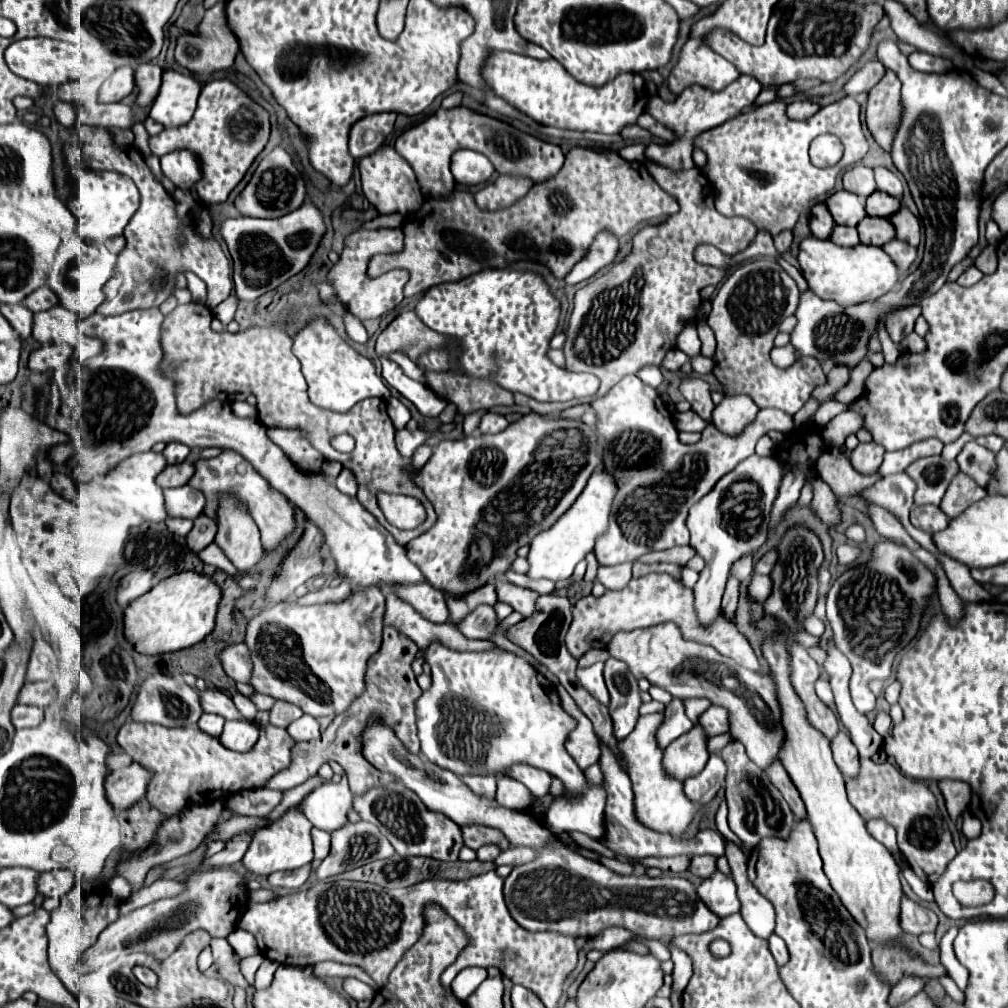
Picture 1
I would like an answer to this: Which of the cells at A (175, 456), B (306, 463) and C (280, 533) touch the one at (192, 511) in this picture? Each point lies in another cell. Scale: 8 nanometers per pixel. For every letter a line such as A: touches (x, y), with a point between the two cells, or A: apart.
A: apart
B: apart
C: touches (202, 495)

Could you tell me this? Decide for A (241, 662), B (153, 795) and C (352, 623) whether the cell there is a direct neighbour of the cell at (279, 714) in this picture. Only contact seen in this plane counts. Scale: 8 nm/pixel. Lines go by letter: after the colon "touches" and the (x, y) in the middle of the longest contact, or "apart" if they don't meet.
A: apart
B: touches (277, 726)
C: touches (291, 703)

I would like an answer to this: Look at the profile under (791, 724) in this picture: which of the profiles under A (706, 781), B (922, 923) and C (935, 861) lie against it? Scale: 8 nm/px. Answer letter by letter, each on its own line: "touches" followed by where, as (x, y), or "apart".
A: apart
B: touches (899, 914)
C: touches (851, 803)

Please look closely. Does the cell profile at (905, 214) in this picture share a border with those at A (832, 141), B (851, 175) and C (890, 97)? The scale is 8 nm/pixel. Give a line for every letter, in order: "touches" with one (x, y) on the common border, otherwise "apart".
A: apart
B: apart
C: apart

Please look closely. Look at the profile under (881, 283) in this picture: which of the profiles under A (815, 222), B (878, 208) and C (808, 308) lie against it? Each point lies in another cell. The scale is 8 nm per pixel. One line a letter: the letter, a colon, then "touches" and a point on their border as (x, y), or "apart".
A: touches (818, 238)
B: apart
C: touches (835, 301)

